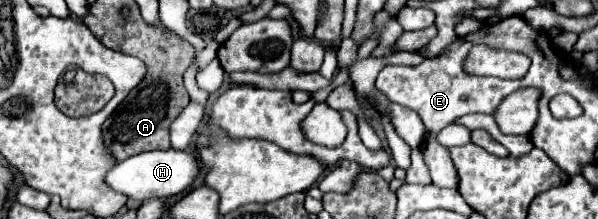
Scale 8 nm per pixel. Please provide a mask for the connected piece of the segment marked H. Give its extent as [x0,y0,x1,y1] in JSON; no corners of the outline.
[104,151,204,201]

